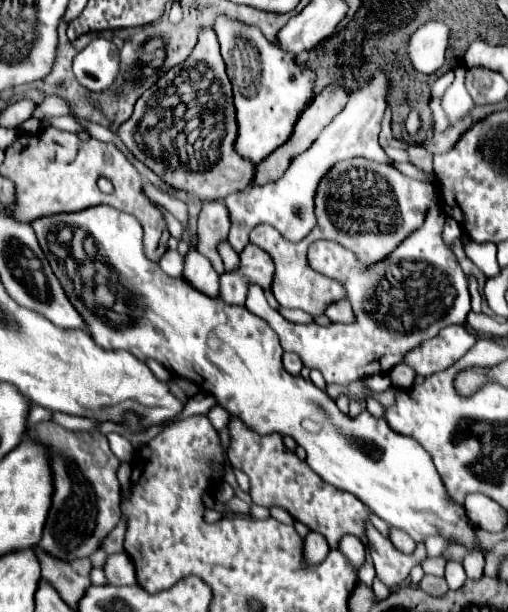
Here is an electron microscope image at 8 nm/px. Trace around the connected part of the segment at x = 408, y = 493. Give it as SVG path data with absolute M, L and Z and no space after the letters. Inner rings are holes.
M95 205L77 213L59 213L59 215L47 215L39 217L29 223L39 239L39 245L43 253L47 255L53 273L61 281L69 301L75 305L75 309L81 313L81 317L87 323L87 333L97 341L97 345L105 349L125 349L137 355L137 359L155 359L165 369L169 369L173 375L185 377L193 381L203 393L209 393L217 399L221 407L225 407L231 415L239 417L249 429L257 433L279 433L289 435L295 439L299 447L307 451L307 463L309 467L327 483L353 493L361 503L365 503L375 515L379 515L385 523L407 531L415 541L421 541L421 537L429 535L441 535L445 539L451 539L453 543L465 545L469 551L479 549L475 545L475 533L471 529L471 521L465 515L465 509L459 505L453 505L447 501L447 491L443 487L441 477L437 475L437 469L431 461L431 455L413 441L411 437L399 435L389 429L385 419L375 419L369 411L361 411L357 417L349 417L341 413L331 397L317 389L311 381L303 379L301 375L291 375L285 371L281 363L281 345L277 343L277 333L263 321L257 319L257 315L251 315L245 307L227 305L223 299L207 297L205 293L197 291L191 283L185 279L171 279L167 277L159 263L153 263L145 257L143 251L143 227L141 223L123 211L117 211L109 205ZM57 225L71 225L89 231L91 239L97 245L97 253L103 257L103 261L115 269L119 275L119 283L131 293L131 301L137 309L137 319L131 327L111 327L103 323L87 305L85 301L75 293L75 283L69 279L65 265L57 265L53 243L55 227Z

